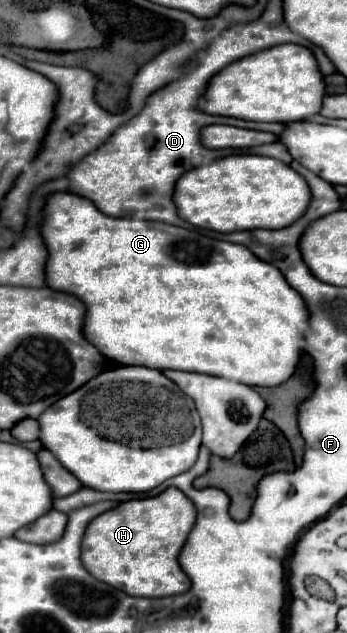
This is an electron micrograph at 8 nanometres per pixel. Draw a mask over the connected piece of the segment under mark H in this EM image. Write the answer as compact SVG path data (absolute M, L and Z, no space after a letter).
M168 487L166 491L162 491L156 497L124 501L124 503L116 505L114 509L94 517L88 523L86 533L82 537L82 565L98 581L104 581L104 583L108 583L108 585L132 595L132 597L170 597L170 595L180 595L180 593L188 591L190 579L180 569L178 553L180 553L182 545L186 543L186 537L192 531L194 521L196 521L196 507L176 487Z

